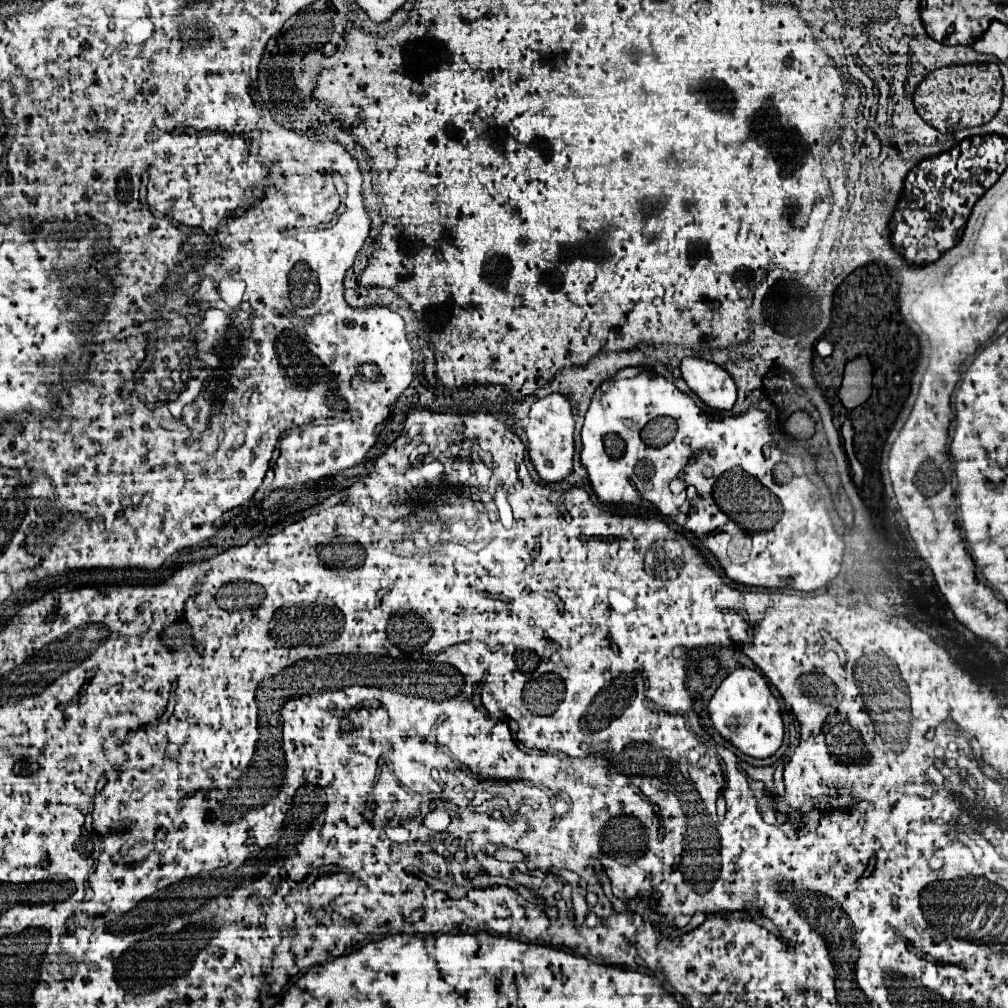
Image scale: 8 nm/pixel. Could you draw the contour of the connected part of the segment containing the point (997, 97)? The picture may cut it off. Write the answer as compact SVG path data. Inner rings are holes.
M962 64L930 72L914 92L914 108L924 122L942 134L990 122L1002 102L1002 76L996 64Z

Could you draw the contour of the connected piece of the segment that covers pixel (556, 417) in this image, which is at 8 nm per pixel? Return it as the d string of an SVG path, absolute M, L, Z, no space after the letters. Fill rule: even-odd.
M554 392L532 404L528 414L526 436L528 436L528 454L540 480L544 480L546 484L552 484L552 482L564 480L572 472L574 418L572 418L570 402L562 394Z

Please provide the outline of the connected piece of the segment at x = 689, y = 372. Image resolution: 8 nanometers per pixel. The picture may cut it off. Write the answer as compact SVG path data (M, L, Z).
M684 358L680 370L688 388L692 388L704 404L716 410L732 410L736 402L736 384L732 384L724 368L700 358Z

